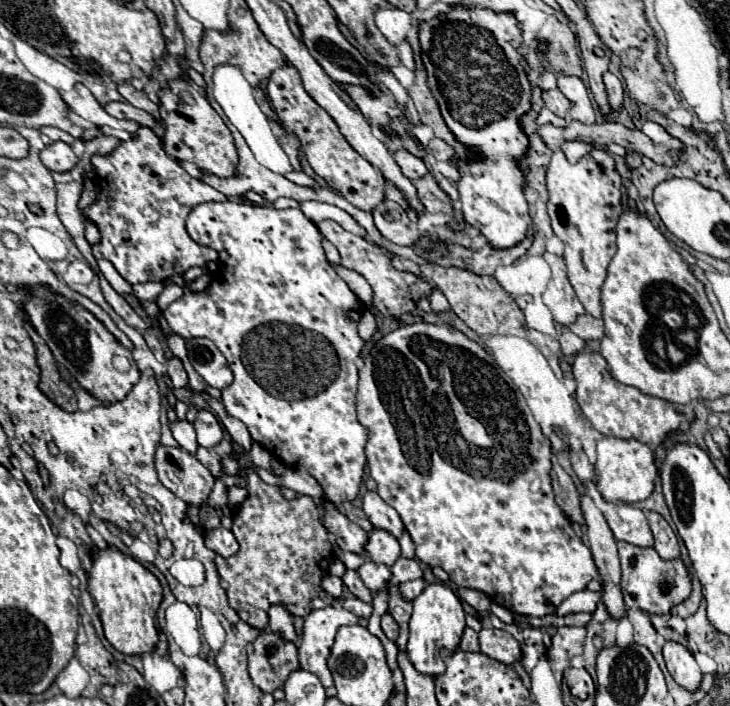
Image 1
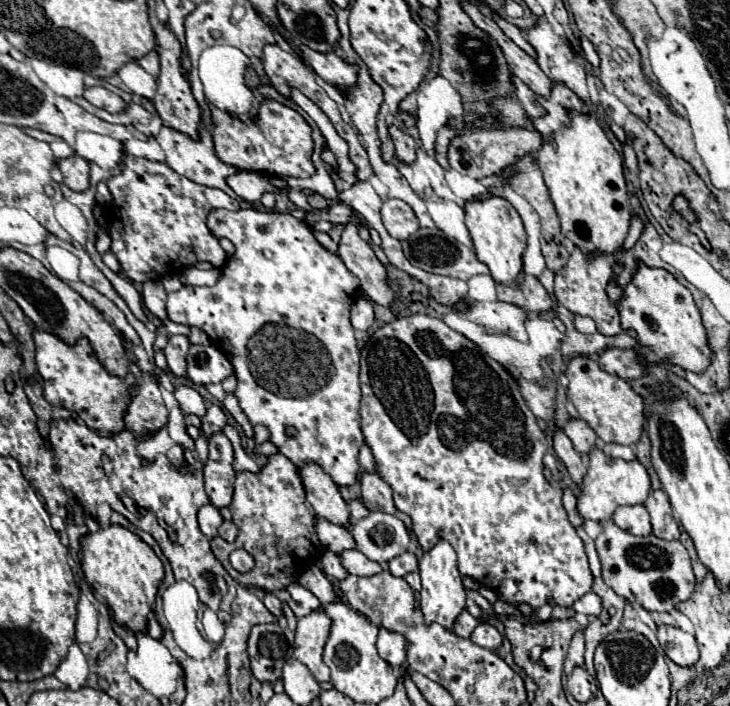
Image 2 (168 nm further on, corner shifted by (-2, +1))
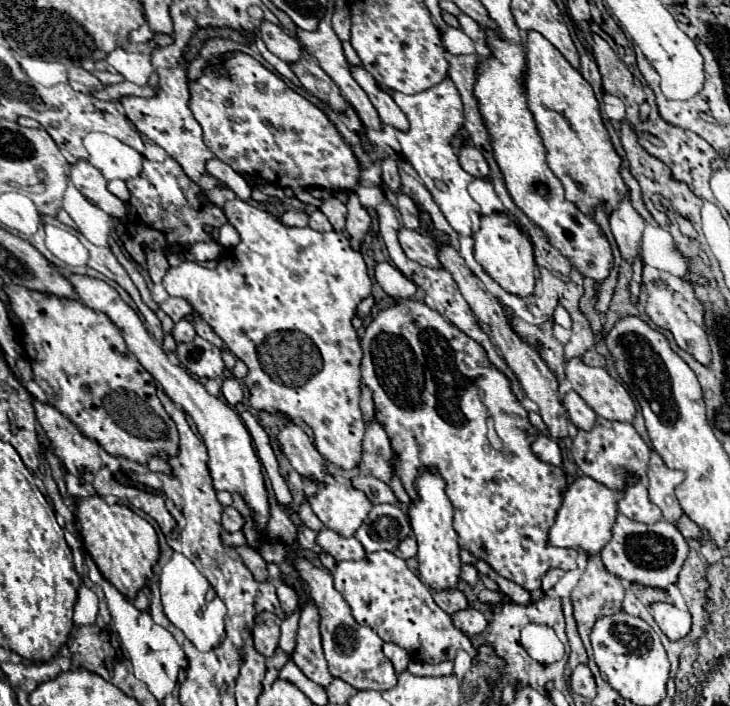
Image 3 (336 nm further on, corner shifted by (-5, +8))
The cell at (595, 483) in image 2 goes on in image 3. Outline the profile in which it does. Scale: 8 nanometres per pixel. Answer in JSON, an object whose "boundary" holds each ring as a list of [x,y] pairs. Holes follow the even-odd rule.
{"boundary":[[[578,476],[564,494],[562,508],[548,534],[548,544],[558,548],[582,550],[588,556],[600,554],[600,550],[612,540],[612,522],[616,520],[616,508],[618,508],[616,504],[620,498],[622,498],[622,492],[604,488],[602,484],[594,482],[588,476]]]}

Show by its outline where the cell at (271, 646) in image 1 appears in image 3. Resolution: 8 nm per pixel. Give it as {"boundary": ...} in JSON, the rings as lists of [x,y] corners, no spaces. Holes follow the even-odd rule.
{"boundary":[[[260,612],[256,614],[254,620],[254,646],[260,654],[264,654],[266,658],[272,658],[274,650],[278,648],[278,638],[280,638],[280,618],[272,612]]]}

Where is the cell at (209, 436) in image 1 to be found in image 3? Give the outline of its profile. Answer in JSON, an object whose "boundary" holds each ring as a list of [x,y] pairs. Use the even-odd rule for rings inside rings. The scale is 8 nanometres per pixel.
{"boundary":[[[228,376],[222,384],[222,392],[224,392],[224,398],[228,400],[230,406],[236,406],[242,398],[244,398],[244,390],[242,390],[242,384],[234,378],[234,376]]]}

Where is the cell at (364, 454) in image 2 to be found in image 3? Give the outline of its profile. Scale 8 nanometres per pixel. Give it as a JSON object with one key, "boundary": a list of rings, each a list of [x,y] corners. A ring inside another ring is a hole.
{"boundary":[[[360,386],[362,390],[362,400],[360,400],[360,408],[364,412],[364,422],[368,424],[372,420],[372,412],[374,412],[374,400],[372,400],[372,390],[368,386]]]}

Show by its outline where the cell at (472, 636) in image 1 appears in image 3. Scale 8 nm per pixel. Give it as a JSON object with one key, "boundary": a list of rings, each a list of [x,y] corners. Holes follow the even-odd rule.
{"boundary":[[[450,588],[448,592],[432,592],[434,602],[446,612],[446,614],[454,614],[462,608],[468,608],[468,602],[464,598],[464,594],[458,588]]]}

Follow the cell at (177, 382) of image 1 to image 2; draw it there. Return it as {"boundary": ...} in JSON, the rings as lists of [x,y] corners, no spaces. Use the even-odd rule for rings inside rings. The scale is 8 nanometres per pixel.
{"boundary":[[[175,335],[169,339],[167,347],[165,347],[165,357],[167,357],[167,365],[171,369],[171,373],[175,377],[185,377],[187,371],[185,371],[185,355],[189,351],[189,341],[187,337],[183,335]]]}

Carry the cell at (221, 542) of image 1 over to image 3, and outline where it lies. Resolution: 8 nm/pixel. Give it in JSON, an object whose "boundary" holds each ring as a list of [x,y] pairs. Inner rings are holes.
{"boundary":[[[228,506],[224,508],[224,514],[222,514],[222,526],[226,532],[238,532],[244,526],[244,518],[234,506]]]}

